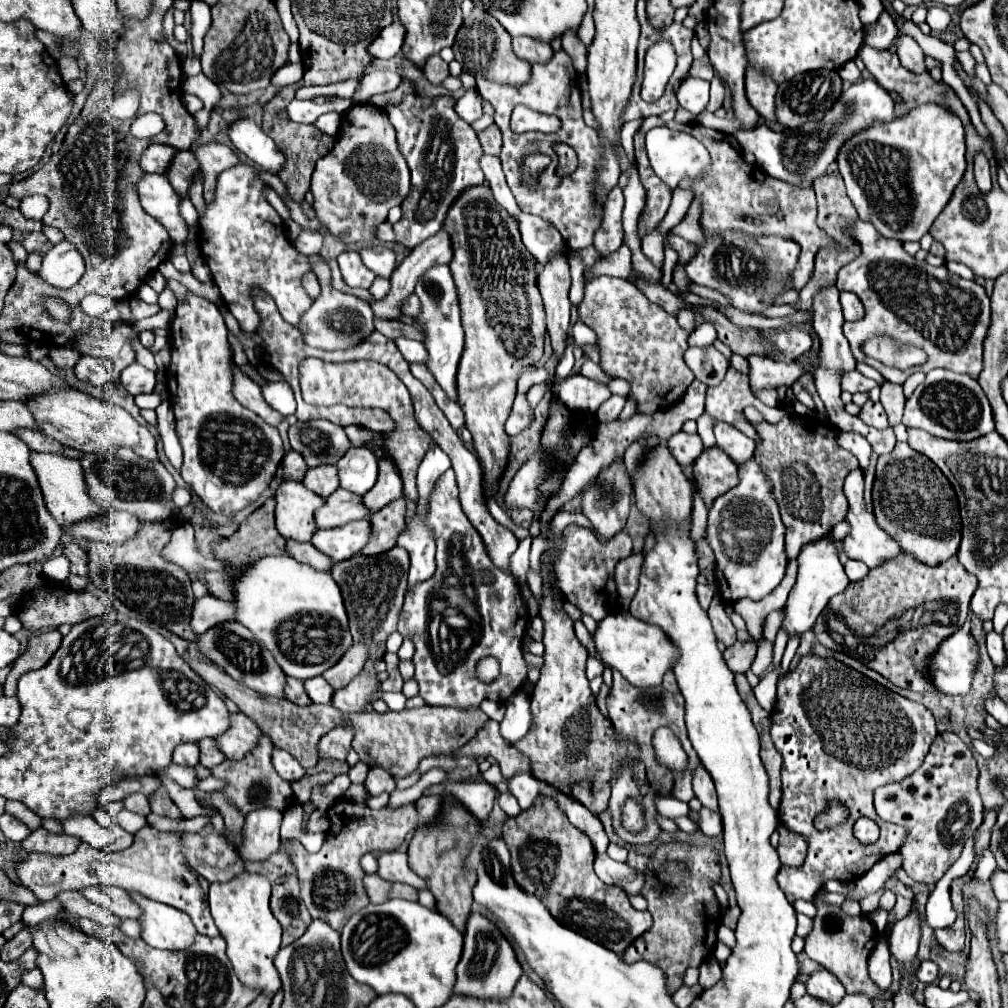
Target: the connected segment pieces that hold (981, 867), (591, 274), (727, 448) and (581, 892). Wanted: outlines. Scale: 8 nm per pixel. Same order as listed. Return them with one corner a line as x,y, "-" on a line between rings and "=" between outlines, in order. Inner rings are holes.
984,848
978,860
978,868
976,868
976,878
986,882
996,870
996,862
994,862
994,854
990,854
990,848
=
620,246
616,252
612,252
610,256
598,260
590,270
586,270
584,274
584,280
592,280
596,276
602,276
602,274
608,274
608,276
618,276
622,280
628,280
628,282
634,282
634,274
632,274
632,262
630,262
630,250
628,246
=
716,422
714,434
716,434
718,448
722,448
736,464
744,464
748,458
752,458
752,454
754,454
754,440
746,438
746,434
742,434
734,426
=
538,798
530,810
508,818
502,830
512,862
510,870
518,886
528,894
534,894
546,902
546,908
562,926
584,934
586,938
610,948
618,956
624,954
626,946
634,942
652,926
648,910
634,910
624,890
608,888
594,872
594,846
586,832
572,826
552,798

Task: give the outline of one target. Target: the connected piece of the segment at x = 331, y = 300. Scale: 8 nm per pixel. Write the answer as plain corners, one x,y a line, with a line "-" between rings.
320,255
309,258
321,285
321,294
314,300
310,310
302,314
302,324
298,324
296,328
304,334
304,342
308,346
316,346
322,350
346,350
350,346
356,346
358,342
362,342
362,338
374,332
374,312
370,310
370,304
352,294
334,290
331,283
325,286
325,279
331,278
329,266

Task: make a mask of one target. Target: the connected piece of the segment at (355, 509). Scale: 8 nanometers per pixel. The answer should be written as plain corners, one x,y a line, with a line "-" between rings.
338,488
326,498
326,504
316,512
316,526
336,528
348,524
350,520
360,520
366,516
370,516
370,510
364,506
362,496

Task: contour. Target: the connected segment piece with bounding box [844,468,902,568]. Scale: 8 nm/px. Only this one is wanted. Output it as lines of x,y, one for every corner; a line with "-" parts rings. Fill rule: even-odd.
854,470
848,474
846,482
844,482
844,494
850,502
850,510
846,514
846,520
850,522
852,530
850,534
844,538
844,550
848,554
848,558
852,560
862,560
868,568
876,568
892,558
896,558
898,554
902,554
902,548
898,546
898,542
894,542
894,538
890,538
874,520
874,514
868,514
864,508
864,478
862,478
862,470

